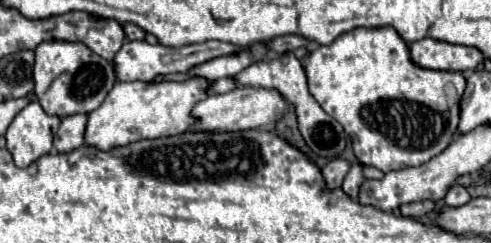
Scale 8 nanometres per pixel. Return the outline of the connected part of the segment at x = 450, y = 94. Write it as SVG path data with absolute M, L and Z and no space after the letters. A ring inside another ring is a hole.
M360 28L338 36L328 46L316 46L306 54L304 72L308 90L326 114L344 126L352 138L352 148L358 162L376 166L382 172L422 166L438 156L454 138L458 126L458 102L462 98L466 80L460 72L424 70L410 60L408 44L394 28Z

